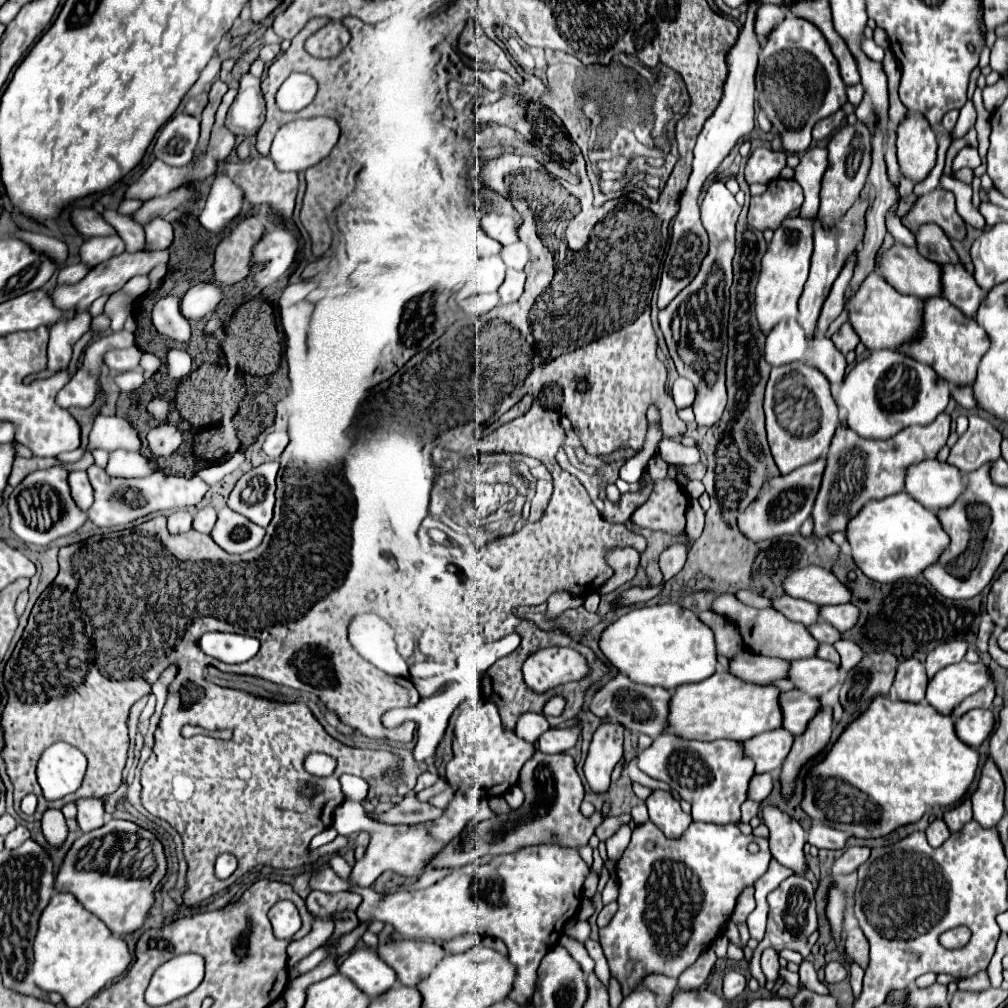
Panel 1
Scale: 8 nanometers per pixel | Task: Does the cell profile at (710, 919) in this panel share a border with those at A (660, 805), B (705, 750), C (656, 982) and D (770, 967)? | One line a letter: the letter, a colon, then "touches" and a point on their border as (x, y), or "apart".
A: touches (665, 834)
B: touches (714, 823)
C: touches (660, 974)
D: apart

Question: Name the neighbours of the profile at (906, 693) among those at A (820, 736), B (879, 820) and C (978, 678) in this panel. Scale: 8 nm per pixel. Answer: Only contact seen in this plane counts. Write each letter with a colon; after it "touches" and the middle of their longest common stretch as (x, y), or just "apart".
A: apart
B: touches (907, 701)
C: touches (925, 690)

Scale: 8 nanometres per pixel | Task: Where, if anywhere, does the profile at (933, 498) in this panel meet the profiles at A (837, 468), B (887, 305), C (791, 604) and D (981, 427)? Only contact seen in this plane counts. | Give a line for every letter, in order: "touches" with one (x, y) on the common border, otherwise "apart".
A: touches (912, 465)
B: apart
C: apart
D: touches (956, 467)

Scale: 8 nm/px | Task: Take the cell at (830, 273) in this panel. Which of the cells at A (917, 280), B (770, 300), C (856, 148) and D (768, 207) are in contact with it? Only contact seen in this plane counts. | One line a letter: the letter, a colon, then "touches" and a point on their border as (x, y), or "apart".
A: apart
B: touches (809, 269)
C: touches (840, 219)
D: apart

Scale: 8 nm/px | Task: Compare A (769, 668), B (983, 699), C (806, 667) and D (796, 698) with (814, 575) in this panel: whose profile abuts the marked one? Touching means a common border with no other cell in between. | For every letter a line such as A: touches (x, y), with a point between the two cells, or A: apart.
A: apart
B: apart
C: apart
D: apart

